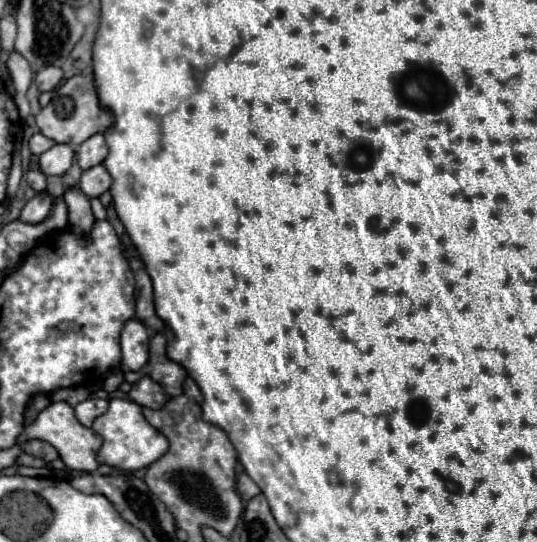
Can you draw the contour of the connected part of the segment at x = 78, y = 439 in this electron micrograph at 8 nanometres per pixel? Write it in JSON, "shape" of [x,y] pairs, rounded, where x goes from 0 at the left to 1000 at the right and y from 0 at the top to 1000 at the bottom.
{"shape":[[[99,744],[84,758],[76,758],[73,769],[54,788],[43,792],[43,799],[35,806],[35,817],[58,814],[58,810],[80,810],[80,814],[95,817],[110,832],[117,854],[128,865],[136,865],[136,869],[169,873],[169,869],[177,869],[184,862],[184,854],[181,854],[181,832],[188,828],[192,810],[173,792],[162,792],[158,784],[147,784],[136,751],[125,747],[125,744]]]}

